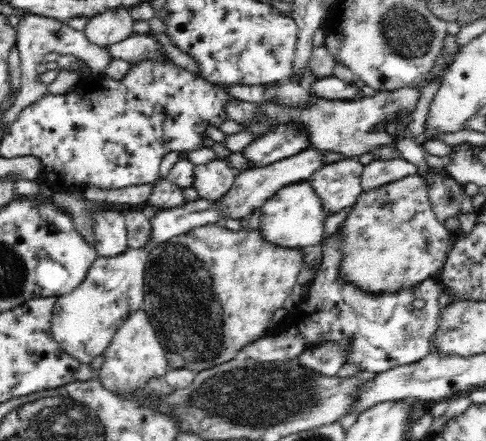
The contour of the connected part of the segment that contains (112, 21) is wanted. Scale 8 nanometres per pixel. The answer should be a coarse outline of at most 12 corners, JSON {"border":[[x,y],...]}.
{"border":[[124,7],[104,8],[83,31],[108,46],[136,34]]}

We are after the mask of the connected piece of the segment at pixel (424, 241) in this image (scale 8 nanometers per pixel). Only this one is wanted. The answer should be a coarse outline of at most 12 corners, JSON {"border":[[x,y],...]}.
{"border":[[426,183],[356,196],[338,281],[368,295],[436,278],[451,231]]}

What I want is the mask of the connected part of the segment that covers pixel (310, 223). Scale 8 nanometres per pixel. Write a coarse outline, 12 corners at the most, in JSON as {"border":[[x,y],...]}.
{"border":[[310,183],[283,186],[260,208],[264,240],[288,250],[323,240]]}

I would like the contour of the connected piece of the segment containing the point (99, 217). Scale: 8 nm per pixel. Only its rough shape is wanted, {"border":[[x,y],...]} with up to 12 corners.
{"border":[[94,214],[99,257],[129,249],[125,214]]}

